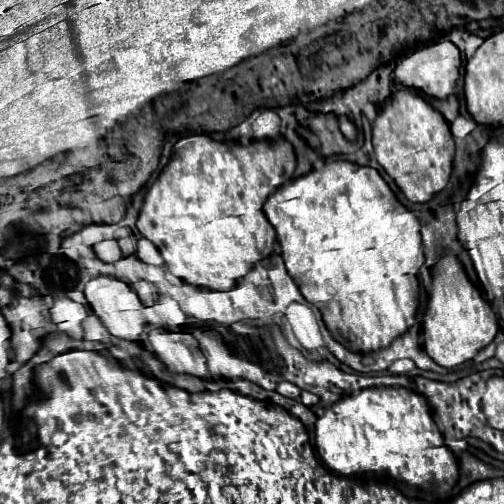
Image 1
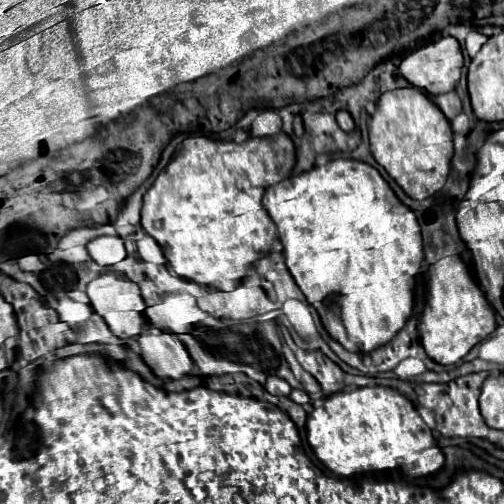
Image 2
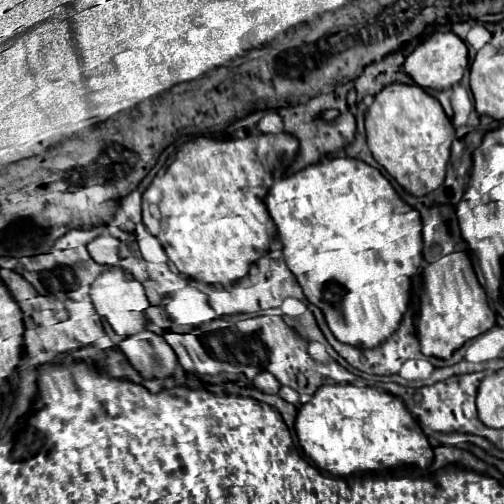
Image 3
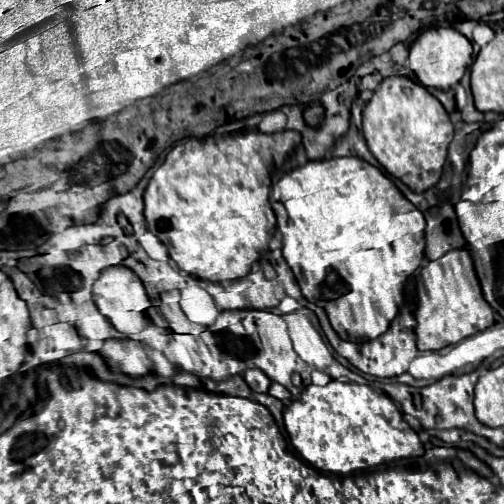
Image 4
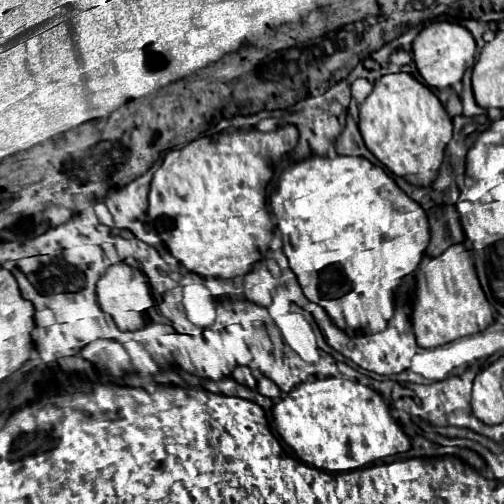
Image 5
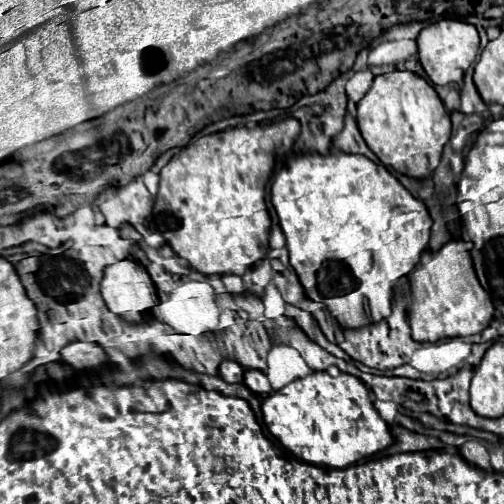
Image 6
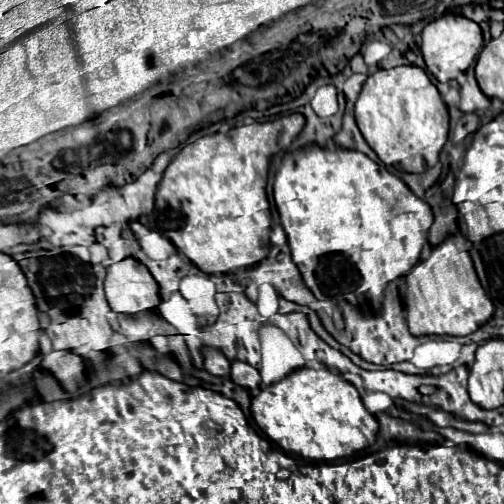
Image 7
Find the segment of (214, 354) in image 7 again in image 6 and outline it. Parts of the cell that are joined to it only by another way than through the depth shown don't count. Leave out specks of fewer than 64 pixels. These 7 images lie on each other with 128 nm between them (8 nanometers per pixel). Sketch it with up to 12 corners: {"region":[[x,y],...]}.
{"region":[[232,360],[220,364],[220,376],[230,384],[244,380],[244,368]]}

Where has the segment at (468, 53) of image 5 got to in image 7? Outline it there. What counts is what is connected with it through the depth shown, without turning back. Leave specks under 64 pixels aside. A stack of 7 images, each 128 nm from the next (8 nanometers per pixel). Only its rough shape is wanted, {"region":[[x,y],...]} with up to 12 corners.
{"region":[[446,14],[422,30],[438,82],[456,80],[482,50],[480,26]]}

